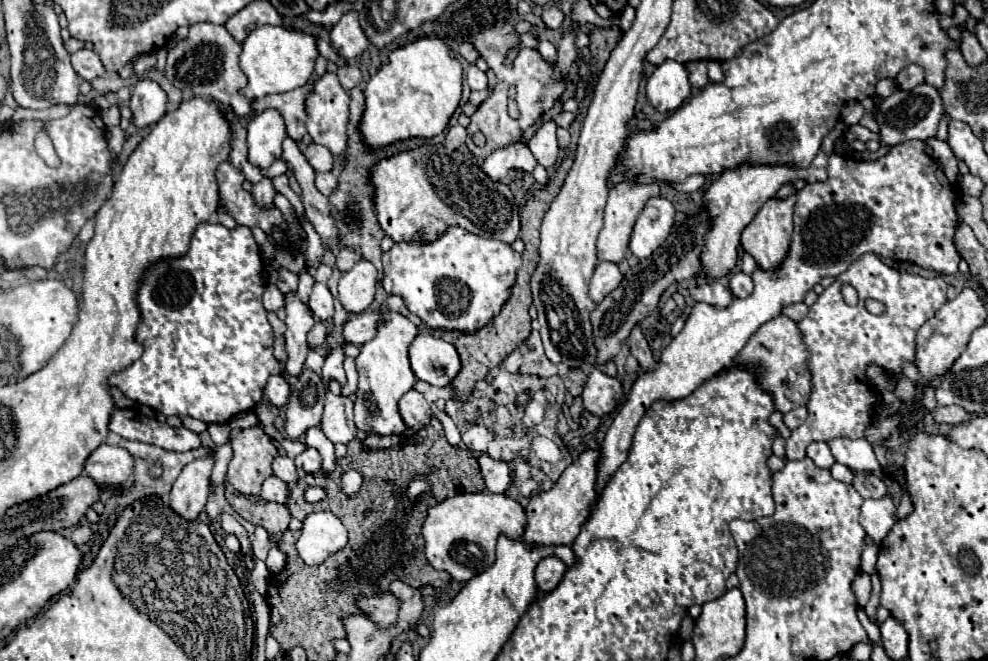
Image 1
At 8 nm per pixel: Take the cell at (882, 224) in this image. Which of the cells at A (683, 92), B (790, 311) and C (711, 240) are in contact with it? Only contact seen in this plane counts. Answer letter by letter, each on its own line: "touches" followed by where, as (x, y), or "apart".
A: apart
B: touches (790, 303)
C: touches (826, 171)

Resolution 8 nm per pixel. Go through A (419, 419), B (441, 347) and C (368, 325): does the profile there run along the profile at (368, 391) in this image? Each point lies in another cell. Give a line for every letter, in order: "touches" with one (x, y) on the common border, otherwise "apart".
A: touches (398, 408)
B: touches (409, 359)
C: touches (375, 329)

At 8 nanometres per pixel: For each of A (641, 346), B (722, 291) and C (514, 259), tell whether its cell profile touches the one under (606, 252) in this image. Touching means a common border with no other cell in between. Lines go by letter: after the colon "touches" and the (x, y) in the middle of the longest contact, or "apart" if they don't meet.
A: apart
B: apart
C: apart

